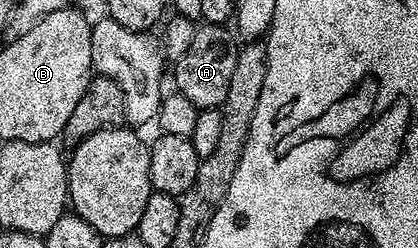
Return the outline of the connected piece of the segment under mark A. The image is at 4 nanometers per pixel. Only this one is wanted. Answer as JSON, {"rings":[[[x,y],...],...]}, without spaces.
{"rings":[[[208,23],[195,27],[192,43],[188,45],[184,58],[180,58],[173,65],[173,87],[182,92],[184,98],[188,98],[188,102],[192,102],[200,110],[221,109],[224,98],[228,94],[228,86],[232,82],[232,73],[236,71],[239,47],[239,41],[229,27]]]}

